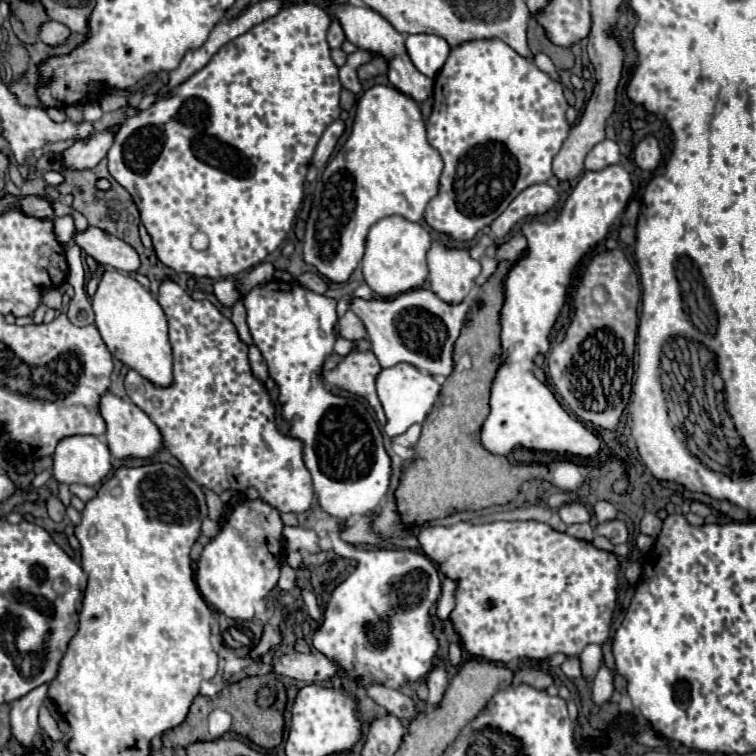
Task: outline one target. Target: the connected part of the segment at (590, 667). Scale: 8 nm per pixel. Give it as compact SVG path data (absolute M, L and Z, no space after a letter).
M589 644L583 652L581 652L581 666L583 666L583 674L593 680L595 672L599 670L601 666L601 658L603 658L603 652L601 652L601 646L599 644Z

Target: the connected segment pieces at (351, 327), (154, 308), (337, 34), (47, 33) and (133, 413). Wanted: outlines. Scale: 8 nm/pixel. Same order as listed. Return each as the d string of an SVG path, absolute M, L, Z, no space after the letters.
M349 310L345 316L341 316L341 320L339 320L339 334L341 334L343 338L351 340L351 342L367 340L367 338L369 338L363 320L361 320L357 314L353 314L351 310Z
M107 270L93 296L93 312L95 326L113 358L159 388L169 388L173 384L173 350L169 344L167 316L149 290L129 274Z
M337 22L337 26L331 26L331 28L329 28L327 42L329 42L329 46L331 46L331 48L341 48L343 40L345 40L345 32L343 32L341 24Z
M51 20L49 24L45 24L45 28L41 28L39 38L49 46L63 46L69 40L69 36L71 36L69 28L65 28L63 24L57 24L57 22Z
M105 394L101 398L101 410L103 410L103 418L107 422L107 444L109 444L109 450L111 454L117 458L117 460L125 460L125 458L153 458L155 454L159 454L163 450L163 436L161 432L157 430L157 426L151 422L151 418L141 412L131 400L123 400L123 398L117 398L115 394Z

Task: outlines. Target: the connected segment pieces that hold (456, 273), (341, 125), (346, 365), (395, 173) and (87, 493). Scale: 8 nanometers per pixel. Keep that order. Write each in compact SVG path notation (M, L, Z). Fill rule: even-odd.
M433 242L429 254L429 284L431 290L447 304L465 302L477 288L477 276L481 264L465 250L445 248L441 242Z
M335 120L321 136L319 144L317 144L317 150L313 154L313 166L317 166L319 170L325 168L329 156L333 154L335 146L337 146L337 140L341 138L341 134L345 132L345 122L343 120Z
M351 352L343 358L343 362L335 370L325 370L323 376L325 376L325 384L333 384L357 396L363 396L377 412L379 424L385 426L387 418L375 388L375 380L379 372L381 366L373 356L373 352Z
M373 86L365 90L359 100L351 134L337 156L323 170L307 218L303 238L303 260L317 268L317 272L333 282L343 284L351 278L365 254L365 240L369 228L387 216L403 216L409 222L421 222L429 200L439 194L439 178L443 172L443 160L435 148L429 146L427 133L419 106L405 94L391 86Z
M78 484L70 485L69 489L73 495L77 496L84 502L92 499L97 494L97 491L94 488Z

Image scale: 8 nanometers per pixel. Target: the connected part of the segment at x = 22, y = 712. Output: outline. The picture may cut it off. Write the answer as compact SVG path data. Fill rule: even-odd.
M41 686L29 692L29 696L17 700L17 704L11 704L11 730L15 740L25 748L31 748L35 744L35 738L39 736L37 714L45 698L47 686Z

